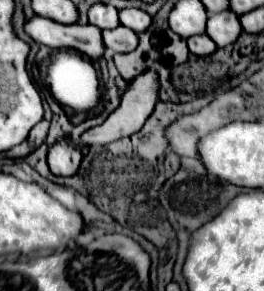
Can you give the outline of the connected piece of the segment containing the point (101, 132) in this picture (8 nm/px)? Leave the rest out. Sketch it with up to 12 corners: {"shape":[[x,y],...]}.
{"shape":[[156,73],[138,75],[108,119],[80,145],[106,145],[144,125],[158,101]]}

